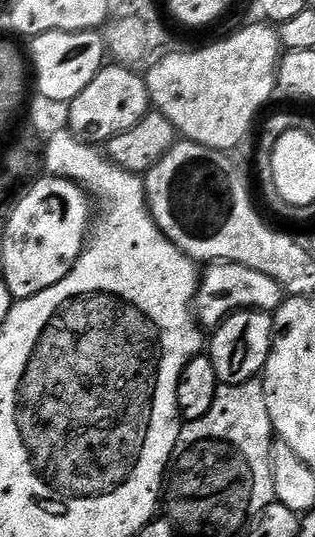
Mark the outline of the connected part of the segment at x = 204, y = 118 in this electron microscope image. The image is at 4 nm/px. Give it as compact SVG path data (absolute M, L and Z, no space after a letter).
M261 24L250 25L207 49L194 49L191 53L167 52L149 66L150 74L145 74L144 80L153 108L163 113L185 140L195 141L209 149L234 151L249 135L254 120L256 125L258 112L269 103L270 96L275 96L278 67L284 52L279 30L273 24Z

